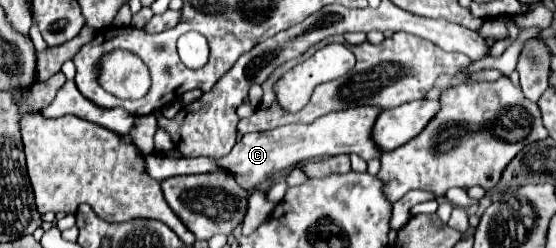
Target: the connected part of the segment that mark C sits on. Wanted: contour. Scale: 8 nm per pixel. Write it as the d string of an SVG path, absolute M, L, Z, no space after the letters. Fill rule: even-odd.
M353 107L347 111L337 111L331 115L323 115L315 119L309 125L285 125L273 131L265 133L247 133L241 137L241 141L235 143L233 151L225 159L173 159L165 153L155 153L145 157L147 173L163 181L173 175L190 175L204 173L227 173L233 175L233 179L247 191L255 189L257 185L265 183L273 173L291 169L299 165L301 161L315 159L315 157L333 157L339 153L357 153L361 159L369 161L373 157L379 157L379 149L375 149L375 143L371 141L371 127L375 123L375 115L379 115L377 107Z

